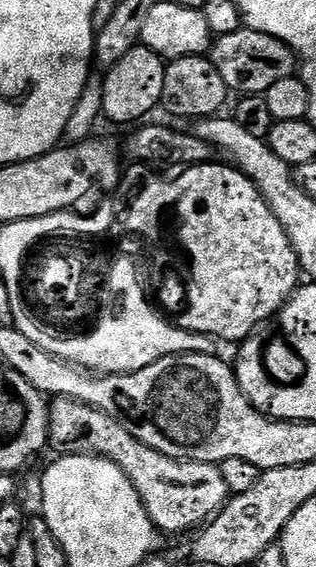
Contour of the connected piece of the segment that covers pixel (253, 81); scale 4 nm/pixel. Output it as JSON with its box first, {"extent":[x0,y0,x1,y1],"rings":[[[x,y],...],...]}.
{"extent":[209,29,297,96],"rings":[[[240,29],[237,33],[218,36],[212,42],[209,58],[217,73],[221,73],[225,80],[228,92],[239,91],[240,96],[263,96],[269,85],[290,79],[297,71],[297,56],[289,45],[285,45],[285,41],[269,37],[269,33],[250,29]]]}

